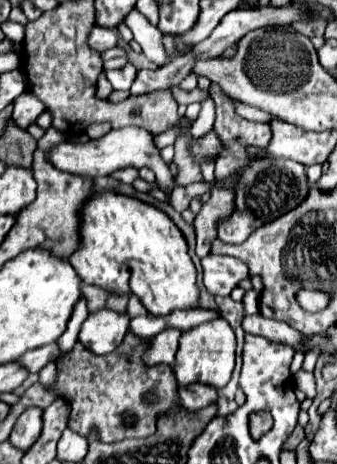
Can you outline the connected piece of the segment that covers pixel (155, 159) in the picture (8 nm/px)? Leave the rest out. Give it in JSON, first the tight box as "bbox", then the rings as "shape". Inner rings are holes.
{"bbox":[46,129,174,195],"shape":[[[120,129],[120,131],[110,131],[108,135],[96,139],[96,141],[88,141],[88,143],[68,143],[62,141],[56,147],[48,149],[46,159],[60,171],[66,173],[74,173],[74,175],[84,175],[84,177],[102,177],[102,175],[110,175],[112,171],[124,169],[124,167],[150,167],[156,173],[156,183],[158,187],[170,195],[174,189],[174,179],[166,167],[166,163],[162,161],[160,153],[156,147],[152,147],[152,135],[148,135],[148,131],[140,131],[140,129]]]}

